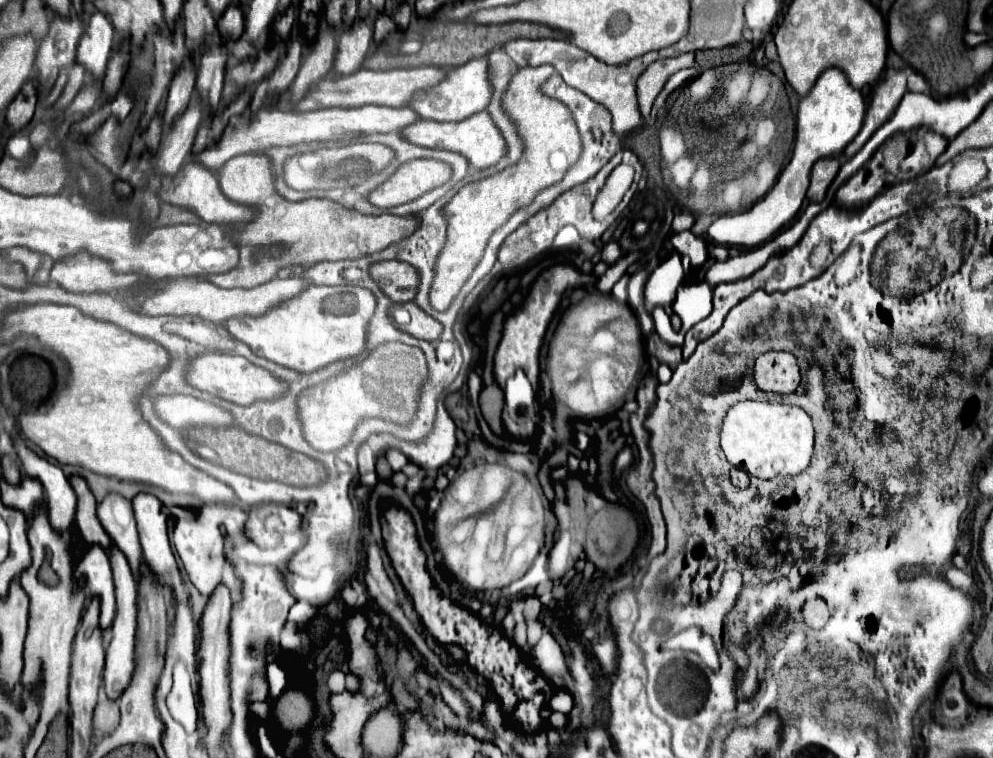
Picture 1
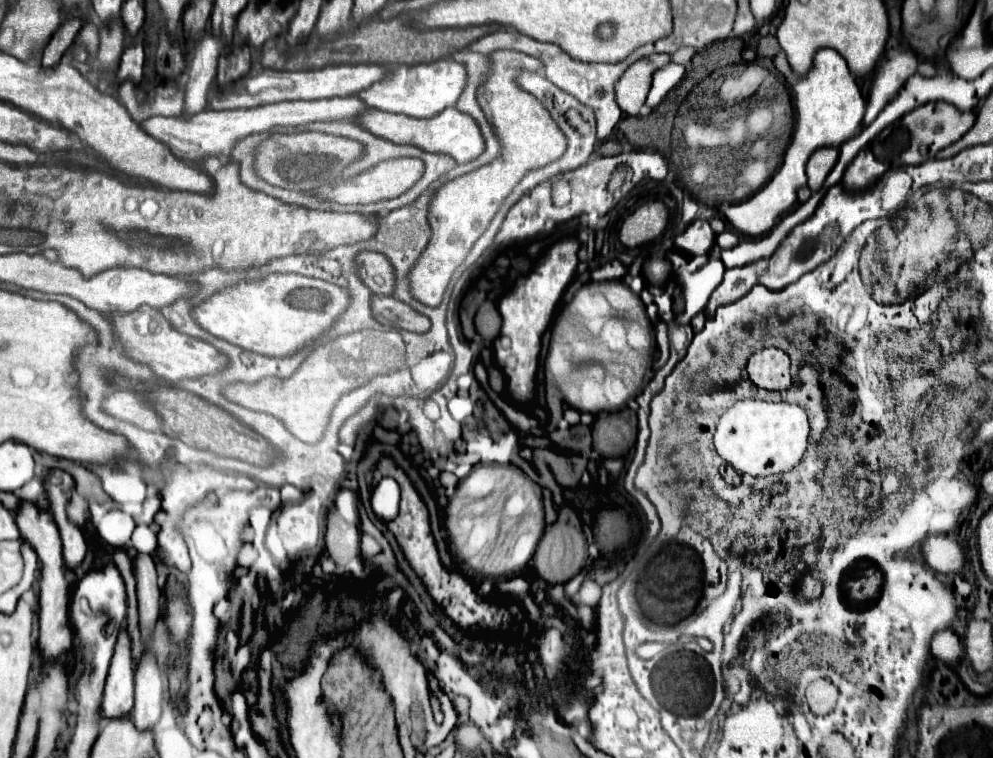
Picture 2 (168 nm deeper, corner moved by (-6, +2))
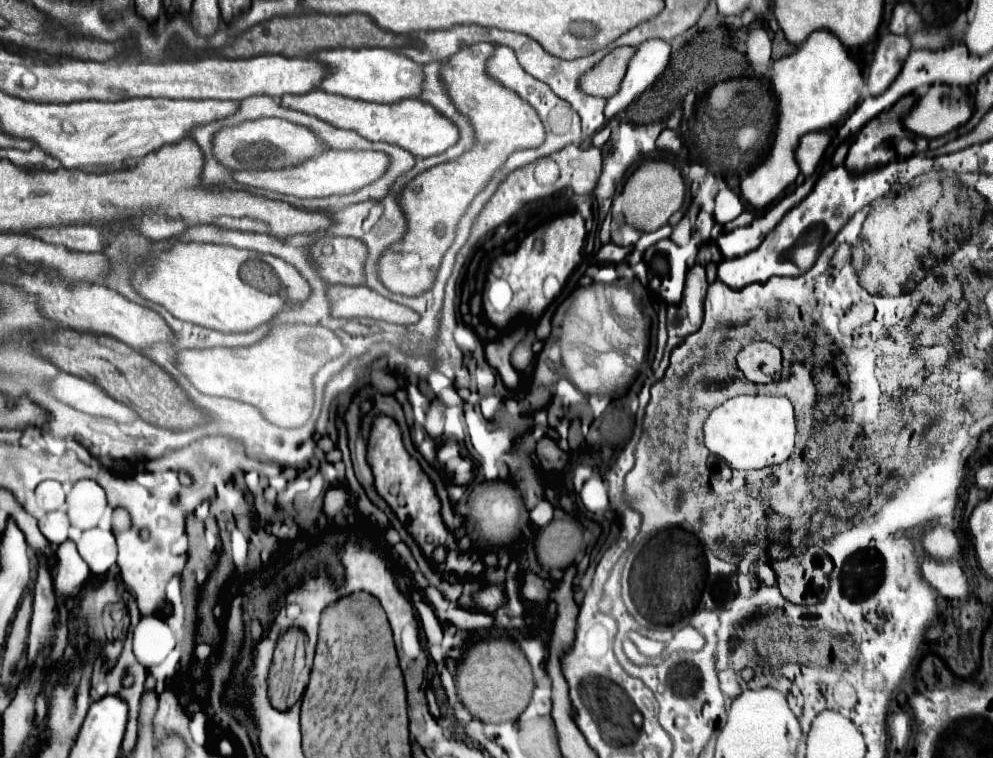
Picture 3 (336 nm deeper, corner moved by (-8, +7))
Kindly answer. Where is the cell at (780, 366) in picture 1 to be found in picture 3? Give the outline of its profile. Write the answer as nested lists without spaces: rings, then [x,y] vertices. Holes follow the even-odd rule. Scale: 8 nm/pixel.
[[[754,341],[736,355],[738,369],[752,383],[772,383],[780,379],[782,355],[780,349],[768,341]]]

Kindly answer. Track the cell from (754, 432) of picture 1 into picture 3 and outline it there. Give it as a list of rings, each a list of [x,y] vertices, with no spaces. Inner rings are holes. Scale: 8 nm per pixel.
[[[738,395],[718,405],[704,423],[706,449],[724,459],[732,469],[762,469],[784,463],[796,439],[794,409],[786,397],[778,395]]]

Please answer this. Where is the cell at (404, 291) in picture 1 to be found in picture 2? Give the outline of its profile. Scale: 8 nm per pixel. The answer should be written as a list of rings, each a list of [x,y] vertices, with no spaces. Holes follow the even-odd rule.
[[[362,252],[358,256],[360,278],[378,296],[392,296],[396,288],[396,274],[390,260],[378,252]]]

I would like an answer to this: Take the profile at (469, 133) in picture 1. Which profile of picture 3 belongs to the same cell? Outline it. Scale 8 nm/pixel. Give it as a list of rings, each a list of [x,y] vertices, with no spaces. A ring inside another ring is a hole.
[[[308,91],[304,95],[282,95],[280,105],[302,111],[306,115],[314,115],[332,127],[350,129],[360,133],[368,141],[386,141],[392,145],[400,145],[410,151],[414,157],[430,157],[446,151],[450,145],[458,141],[458,129],[446,117],[440,117],[428,103],[416,99],[402,99],[396,103],[372,103],[358,101],[350,97],[340,97],[324,91]]]

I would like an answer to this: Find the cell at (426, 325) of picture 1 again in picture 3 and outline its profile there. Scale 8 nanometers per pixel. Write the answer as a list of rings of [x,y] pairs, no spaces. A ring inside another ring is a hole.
[[[330,285],[326,291],[330,299],[330,315],[340,319],[382,319],[390,323],[416,323],[418,315],[398,305],[376,291],[370,291],[366,285]]]

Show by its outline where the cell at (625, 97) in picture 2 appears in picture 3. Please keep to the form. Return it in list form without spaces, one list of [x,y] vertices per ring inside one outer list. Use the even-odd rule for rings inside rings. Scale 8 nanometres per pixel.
[[[616,47],[604,55],[594,67],[590,67],[578,81],[580,91],[594,97],[612,97],[624,77],[626,65],[634,53],[634,47]]]

